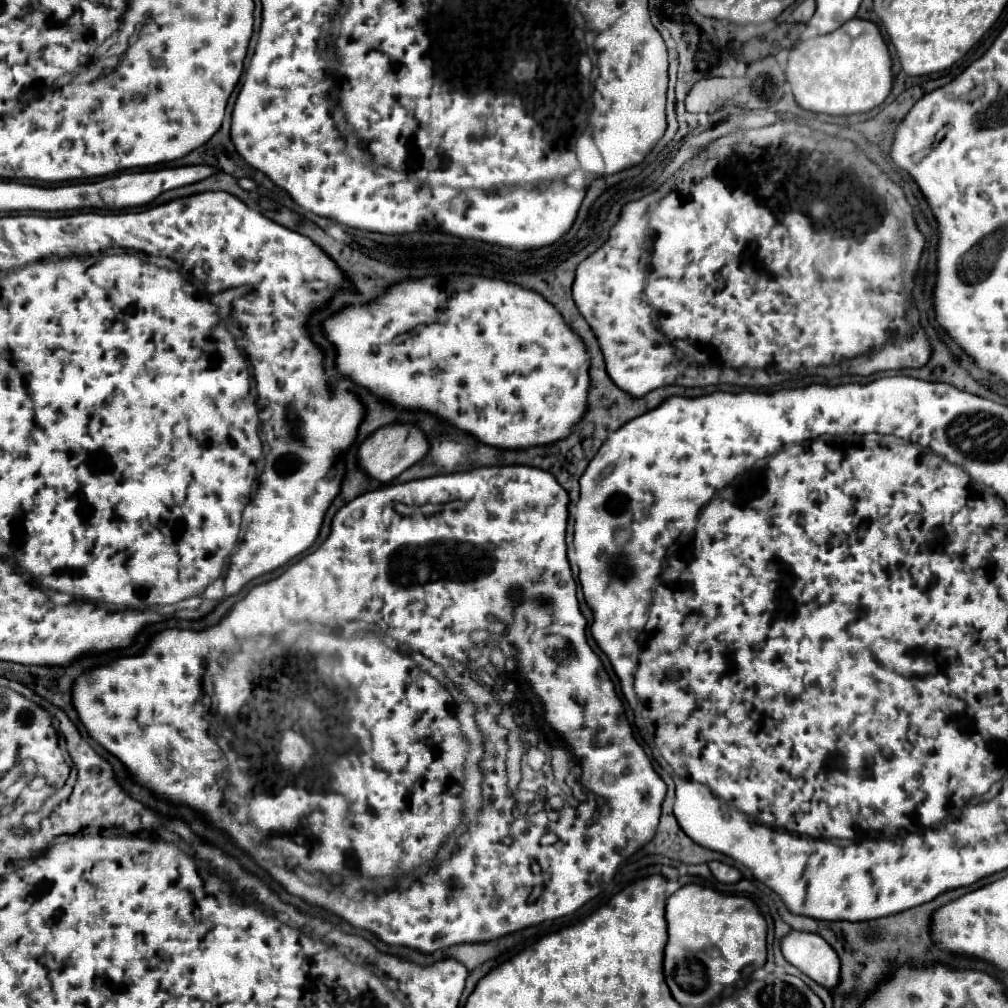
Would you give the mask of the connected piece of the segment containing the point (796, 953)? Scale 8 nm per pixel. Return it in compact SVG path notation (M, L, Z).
M792 931L782 939L782 955L828 991L836 989L840 983L840 961L836 951L816 933Z

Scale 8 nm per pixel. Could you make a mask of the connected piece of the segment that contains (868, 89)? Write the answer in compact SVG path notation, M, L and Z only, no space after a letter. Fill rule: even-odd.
M854 17L836 29L836 33L820 35L796 45L788 57L786 81L802 109L826 115L852 115L866 113L888 97L892 87L890 67L890 53L878 27Z

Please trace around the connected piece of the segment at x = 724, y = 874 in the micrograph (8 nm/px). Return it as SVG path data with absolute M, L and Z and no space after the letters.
M710 861L708 863L712 875L720 881L720 883L738 883L742 879L740 871L736 867L730 867L726 863L720 863L720 861Z

